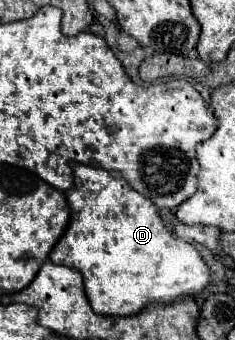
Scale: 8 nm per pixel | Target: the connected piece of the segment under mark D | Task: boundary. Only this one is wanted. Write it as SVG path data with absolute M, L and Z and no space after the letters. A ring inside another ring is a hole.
M71 164L71 168L75 174L75 186L65 192L69 204L69 224L49 254L49 260L53 264L77 268L83 274L87 298L97 314L131 316L151 302L173 302L179 296L197 296L209 284L209 268L197 248L171 236L149 198L133 190L123 178L109 176L103 168L87 164Z

